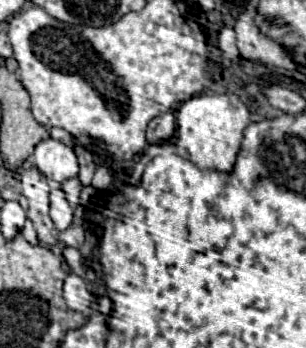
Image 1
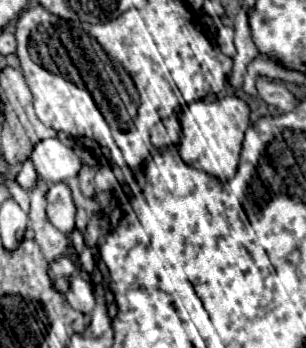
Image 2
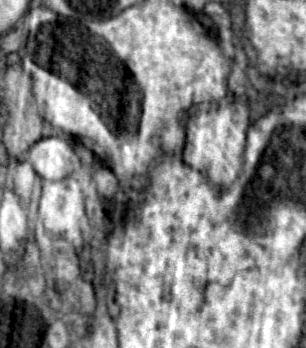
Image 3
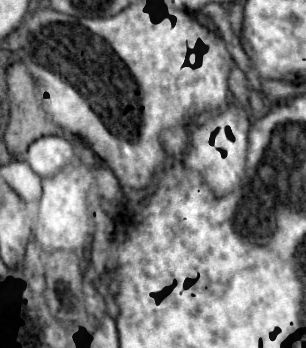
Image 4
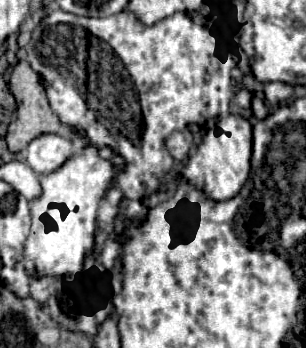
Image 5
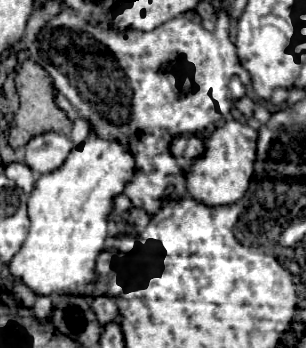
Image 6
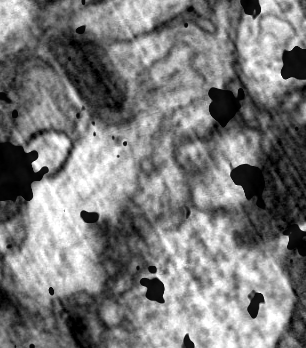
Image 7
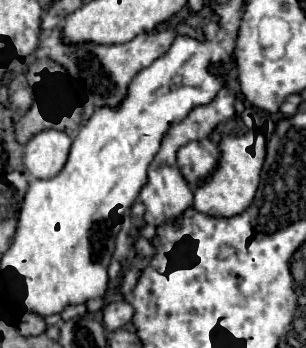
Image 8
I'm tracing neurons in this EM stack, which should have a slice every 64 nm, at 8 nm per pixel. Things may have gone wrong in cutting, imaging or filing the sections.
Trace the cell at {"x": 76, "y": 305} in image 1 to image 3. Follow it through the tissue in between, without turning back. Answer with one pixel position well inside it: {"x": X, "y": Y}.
{"x": 87, "y": 296}

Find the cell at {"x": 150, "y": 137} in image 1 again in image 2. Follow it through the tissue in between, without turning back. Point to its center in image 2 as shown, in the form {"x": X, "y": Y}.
{"x": 167, "y": 134}

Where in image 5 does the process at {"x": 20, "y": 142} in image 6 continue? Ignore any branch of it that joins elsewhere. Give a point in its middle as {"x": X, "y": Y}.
{"x": 33, "y": 117}

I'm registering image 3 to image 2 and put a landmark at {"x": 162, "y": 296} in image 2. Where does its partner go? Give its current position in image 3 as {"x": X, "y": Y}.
{"x": 162, "y": 296}

